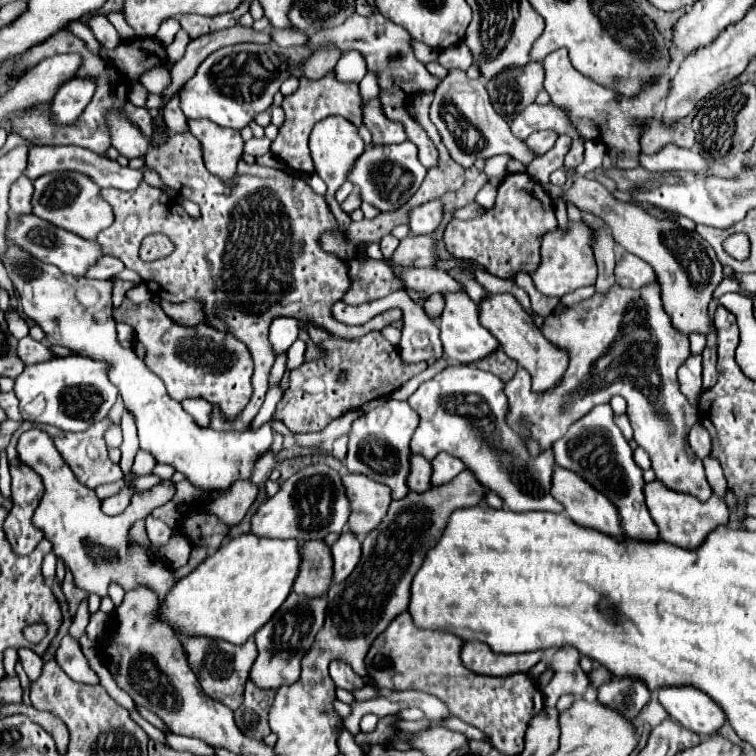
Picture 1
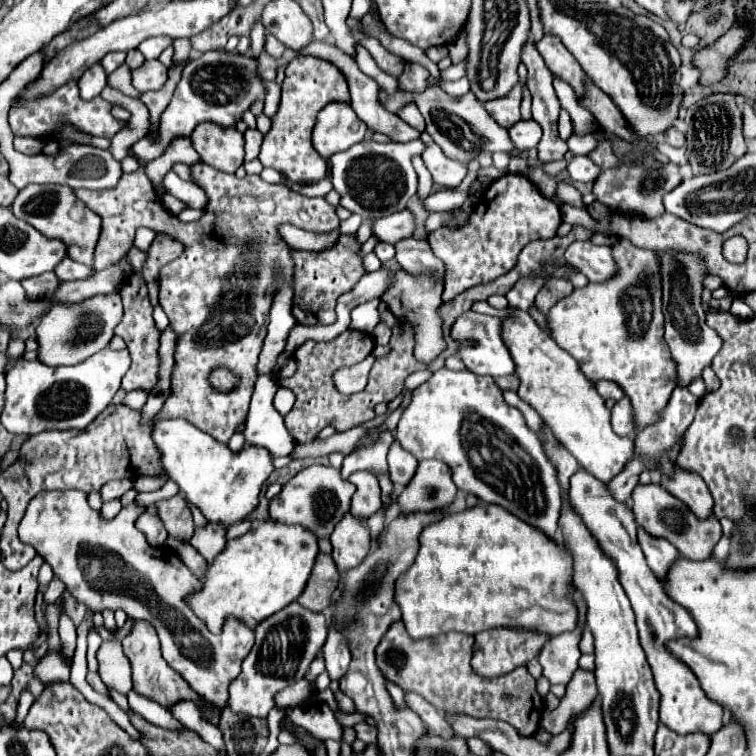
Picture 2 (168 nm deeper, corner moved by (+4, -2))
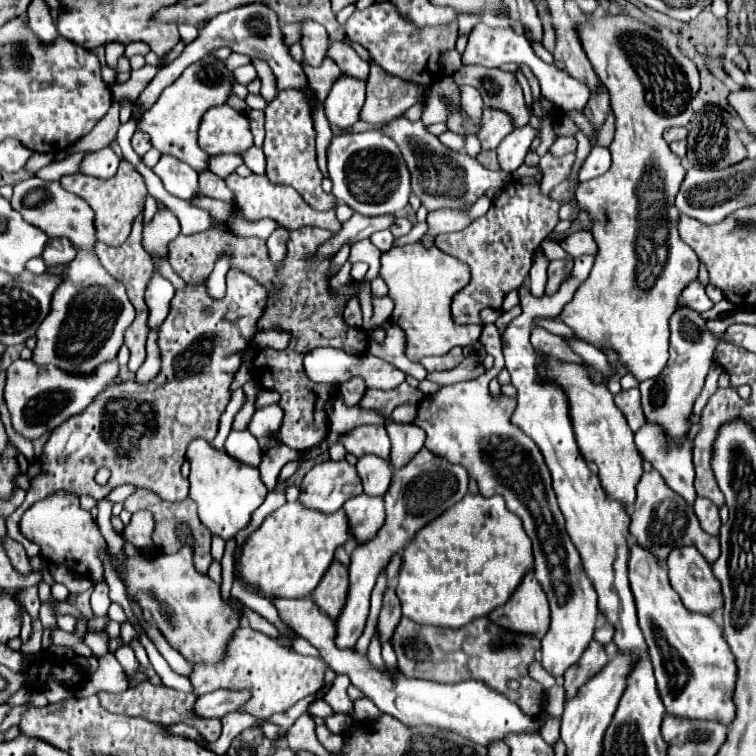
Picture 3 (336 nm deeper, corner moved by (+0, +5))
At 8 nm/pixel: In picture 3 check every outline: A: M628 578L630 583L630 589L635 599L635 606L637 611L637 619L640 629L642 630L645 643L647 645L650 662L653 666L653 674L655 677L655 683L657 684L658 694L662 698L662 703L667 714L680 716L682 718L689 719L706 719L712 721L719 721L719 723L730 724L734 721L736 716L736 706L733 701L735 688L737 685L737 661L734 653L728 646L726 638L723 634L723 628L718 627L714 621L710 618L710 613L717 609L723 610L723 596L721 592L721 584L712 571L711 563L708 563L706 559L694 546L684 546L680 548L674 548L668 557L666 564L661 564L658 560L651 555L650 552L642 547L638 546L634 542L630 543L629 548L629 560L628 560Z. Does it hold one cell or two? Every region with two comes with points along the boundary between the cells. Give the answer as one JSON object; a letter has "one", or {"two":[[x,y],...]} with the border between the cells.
{"A":{"two":[[666,564],[669,583],[681,602],[691,612],[699,612],[708,616]]}}

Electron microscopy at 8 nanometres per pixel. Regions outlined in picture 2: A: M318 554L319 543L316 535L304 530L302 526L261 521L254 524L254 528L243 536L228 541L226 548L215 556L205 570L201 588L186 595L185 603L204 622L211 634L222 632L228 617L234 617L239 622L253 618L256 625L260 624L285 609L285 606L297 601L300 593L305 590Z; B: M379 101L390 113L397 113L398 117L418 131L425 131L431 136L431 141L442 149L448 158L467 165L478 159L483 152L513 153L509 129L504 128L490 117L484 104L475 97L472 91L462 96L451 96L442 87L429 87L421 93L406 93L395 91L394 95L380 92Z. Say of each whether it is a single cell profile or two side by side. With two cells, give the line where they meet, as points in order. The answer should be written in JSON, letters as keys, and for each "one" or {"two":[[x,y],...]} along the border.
{"A":"one","B":{"two":[[397,112],[408,101],[412,101],[421,113],[425,130]]}}

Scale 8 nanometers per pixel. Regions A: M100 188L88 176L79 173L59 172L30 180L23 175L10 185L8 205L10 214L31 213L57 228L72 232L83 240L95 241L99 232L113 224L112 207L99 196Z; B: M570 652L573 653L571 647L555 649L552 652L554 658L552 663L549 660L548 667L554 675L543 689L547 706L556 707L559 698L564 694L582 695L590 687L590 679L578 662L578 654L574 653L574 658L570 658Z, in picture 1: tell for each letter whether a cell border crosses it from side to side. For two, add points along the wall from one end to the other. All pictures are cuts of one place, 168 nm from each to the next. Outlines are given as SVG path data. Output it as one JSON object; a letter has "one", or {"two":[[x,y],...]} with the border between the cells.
{"A":{"two":[[33,181],[30,201],[31,212]]},"B":"one"}

